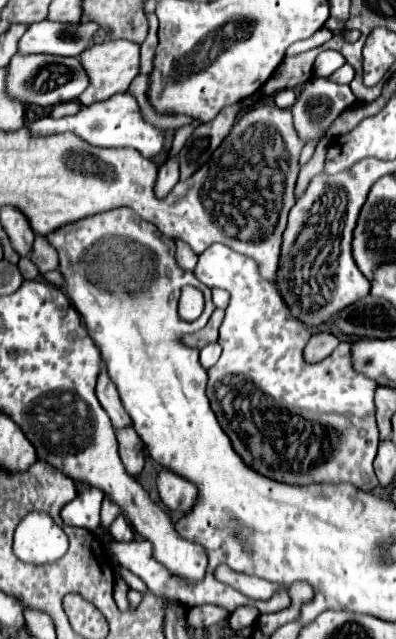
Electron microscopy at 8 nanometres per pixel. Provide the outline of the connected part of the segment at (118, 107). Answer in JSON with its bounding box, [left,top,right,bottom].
[28,93,164,157]

